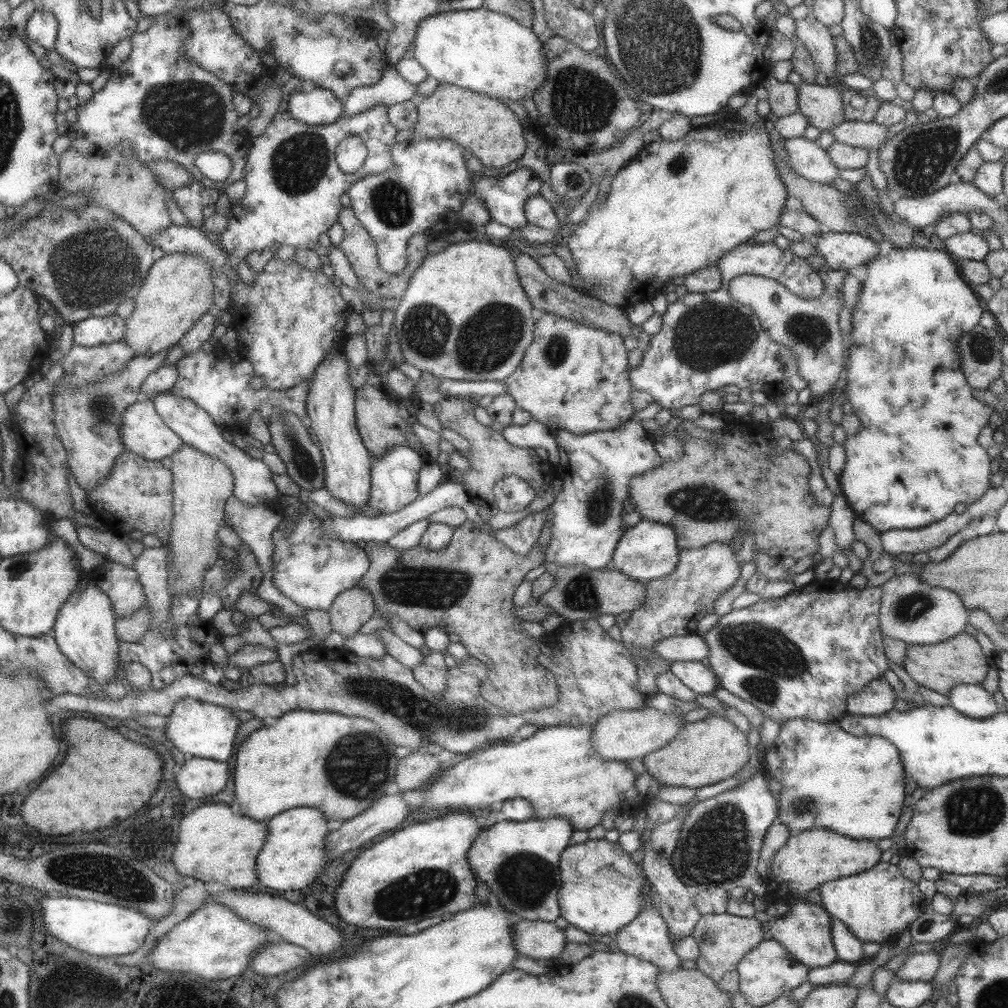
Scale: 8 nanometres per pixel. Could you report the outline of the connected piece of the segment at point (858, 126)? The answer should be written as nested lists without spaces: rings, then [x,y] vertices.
[[[844,121],[828,130],[835,142],[879,151],[891,138],[890,130],[875,122]]]

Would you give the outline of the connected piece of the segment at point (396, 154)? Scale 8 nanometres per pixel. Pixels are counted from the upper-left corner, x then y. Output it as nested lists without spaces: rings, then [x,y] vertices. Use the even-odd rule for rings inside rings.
[[[414,138],[403,142],[394,142],[390,151],[393,160],[393,167],[390,170],[385,170],[380,174],[363,176],[349,186],[346,191],[351,200],[351,206],[349,207],[375,242],[376,260],[384,273],[399,273],[407,264],[406,245],[413,234],[425,234],[430,239],[434,239],[443,233],[465,227],[468,230],[475,229],[478,234],[485,234],[487,238],[491,238],[491,242],[494,240],[502,242],[515,235],[514,230],[508,226],[503,226],[503,223],[495,222],[493,219],[490,219],[485,225],[473,228],[457,214],[463,200],[473,194],[475,186],[473,180],[469,178],[468,169],[462,158],[462,151],[461,146],[447,139],[419,140]]]

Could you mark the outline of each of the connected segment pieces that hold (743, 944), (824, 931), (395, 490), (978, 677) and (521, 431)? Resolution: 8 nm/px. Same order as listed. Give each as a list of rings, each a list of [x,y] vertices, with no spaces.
[[[709,913],[701,915],[690,934],[698,944],[698,956],[694,960],[697,970],[708,976],[714,983],[721,981],[725,973],[736,970],[737,963],[763,938],[761,923],[755,917],[745,918],[732,914]]]
[[[795,900],[785,914],[771,917],[768,931],[771,939],[777,940],[789,954],[809,968],[827,966],[836,960],[836,952],[830,935],[831,919],[826,910],[807,900]]]
[[[393,446],[387,448],[385,454],[373,456],[370,470],[371,490],[367,498],[367,506],[377,508],[379,514],[395,512],[420,496],[417,493],[417,472],[428,460],[427,456],[411,446]]]
[[[961,632],[937,644],[908,644],[902,668],[918,686],[925,686],[939,694],[949,694],[951,688],[959,683],[981,684],[985,673],[991,668],[989,661],[981,652],[977,640],[969,633]]]
[[[533,418],[522,425],[505,425],[502,428],[501,435],[510,445],[519,448],[543,448],[548,454],[547,461],[559,462],[554,431]]]

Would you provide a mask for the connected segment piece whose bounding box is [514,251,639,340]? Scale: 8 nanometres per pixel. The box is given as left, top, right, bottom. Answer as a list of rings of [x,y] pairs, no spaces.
[[[516,251],[514,265],[519,282],[523,287],[523,292],[529,299],[531,306],[544,310],[545,313],[573,319],[577,323],[585,323],[585,325],[591,325],[591,327],[597,327],[597,329],[603,331],[619,333],[623,338],[629,336],[637,340],[639,328],[636,325],[634,327],[631,326],[631,322],[627,319],[627,314],[625,314],[623,308],[605,304],[595,297],[579,293],[571,285],[566,285],[553,280],[553,278],[549,278],[541,268],[541,265],[531,256],[527,256],[527,254],[521,254]]]

